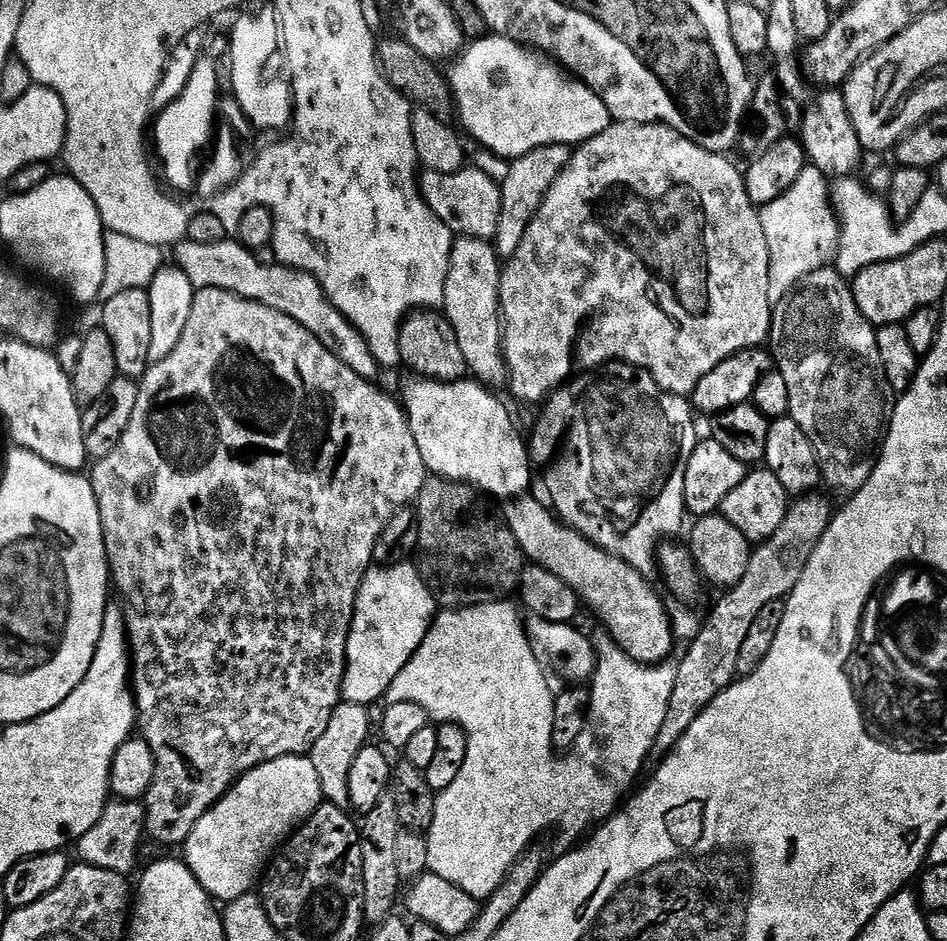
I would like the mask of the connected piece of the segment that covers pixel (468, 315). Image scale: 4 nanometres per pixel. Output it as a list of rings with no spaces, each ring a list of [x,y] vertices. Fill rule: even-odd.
[[[460,238],[453,243],[444,287],[442,315],[452,327],[452,337],[462,352],[468,372],[484,386],[492,386],[495,380],[503,381],[506,376],[500,343],[501,267],[501,257],[496,255],[496,249],[491,243],[471,238]]]

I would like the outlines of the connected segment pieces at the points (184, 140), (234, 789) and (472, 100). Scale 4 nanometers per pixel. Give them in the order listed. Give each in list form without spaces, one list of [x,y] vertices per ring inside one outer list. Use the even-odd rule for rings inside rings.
[[[212,30],[201,37],[201,50],[197,62],[186,82],[181,94],[170,105],[159,111],[159,118],[154,126],[154,146],[162,164],[164,174],[169,184],[178,190],[191,191],[194,186],[194,167],[192,159],[195,152],[202,148],[202,143],[210,132],[210,126],[215,123],[216,96],[218,94],[218,64],[229,51],[229,35],[223,30]]]
[[[283,756],[274,762],[266,762],[241,776],[214,807],[190,830],[182,845],[182,859],[192,871],[197,883],[204,888],[213,901],[231,902],[249,895],[257,887],[270,857],[284,841],[300,827],[322,800],[320,783],[311,759],[298,756]]]
[[[504,36],[485,37],[456,56],[446,80],[461,126],[486,151],[511,162],[542,146],[579,146],[608,128],[610,117],[598,94],[561,71],[549,57]]]

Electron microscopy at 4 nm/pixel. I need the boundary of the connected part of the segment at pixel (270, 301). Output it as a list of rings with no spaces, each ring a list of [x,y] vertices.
[[[184,238],[175,245],[174,252],[175,267],[180,268],[182,274],[192,283],[193,289],[217,288],[241,296],[244,300],[270,306],[270,310],[286,314],[313,336],[323,340],[329,350],[360,377],[372,378],[376,368],[378,369],[378,361],[372,355],[368,341],[329,303],[320,284],[308,273],[286,268],[279,262],[263,264],[262,261],[256,260],[260,258],[249,252],[235,238],[225,238],[213,244],[199,244]]]

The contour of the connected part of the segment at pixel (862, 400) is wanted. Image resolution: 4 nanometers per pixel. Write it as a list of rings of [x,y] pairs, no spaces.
[[[825,266],[802,278],[787,294],[775,301],[772,309],[770,355],[775,371],[786,378],[788,416],[800,427],[814,450],[823,487],[828,487],[829,493],[837,492],[848,498],[862,490],[870,478],[872,467],[876,465],[877,448],[886,428],[886,408],[884,412],[884,400],[880,397],[881,385],[868,361],[868,355],[871,352],[873,355],[878,348],[878,336],[872,332],[875,332],[873,325],[858,315],[850,303],[845,281],[832,266]]]

